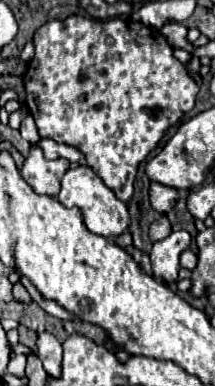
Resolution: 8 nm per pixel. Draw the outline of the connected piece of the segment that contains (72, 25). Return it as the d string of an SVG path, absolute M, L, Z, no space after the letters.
M68 16L64 22L50 20L36 30L34 46L36 54L28 62L24 86L26 96L30 96L28 108L40 136L76 146L104 184L108 184L122 202L128 202L134 192L138 164L156 148L164 132L176 124L182 114L192 110L198 84L188 76L182 62L174 58L172 46L160 32L124 18L92 20Z

